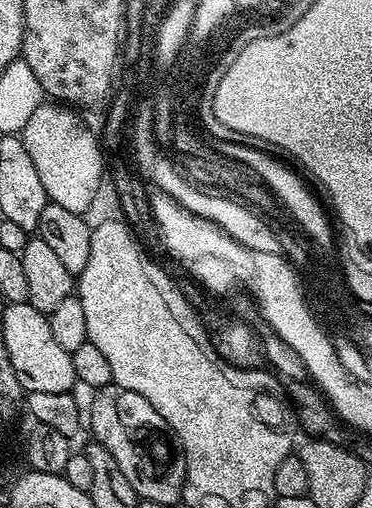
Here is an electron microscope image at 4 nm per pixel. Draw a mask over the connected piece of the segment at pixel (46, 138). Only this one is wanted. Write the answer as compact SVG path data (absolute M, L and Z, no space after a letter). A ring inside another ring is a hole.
M42 102L19 135L27 146L27 154L31 154L31 162L35 162L35 170L39 170L43 190L50 201L72 212L85 214L101 188L101 175L106 175L107 160L105 162L101 157L103 148L98 137L93 137L92 130L76 114L72 107Z

